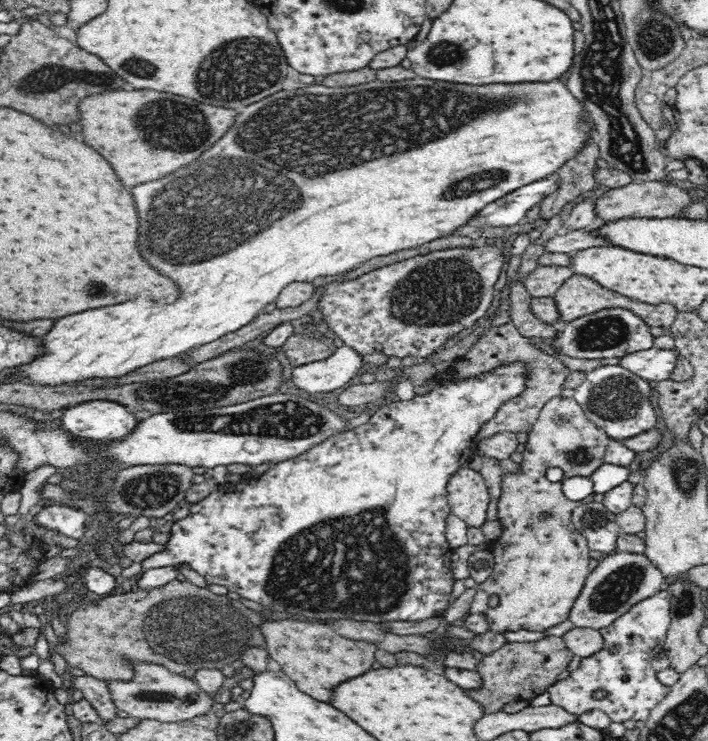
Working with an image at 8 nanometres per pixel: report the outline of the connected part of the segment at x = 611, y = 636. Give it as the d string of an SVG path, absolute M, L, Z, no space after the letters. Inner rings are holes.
M668 589L658 591L644 600L635 602L622 616L613 620L613 624L598 629L604 638L602 648L589 657L581 658L579 667L569 672L569 677L557 680L547 689L550 702L563 708L568 714L578 716L588 710L598 709L605 712L611 722L624 720L646 720L650 711L668 694L669 687L658 682L656 670L652 667L652 659L665 644L669 627L671 626L671 598ZM597 688L608 690L609 695L601 700L592 699L591 693Z

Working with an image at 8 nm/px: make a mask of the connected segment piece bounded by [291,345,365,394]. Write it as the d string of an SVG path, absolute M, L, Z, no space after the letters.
M344 345L324 360L292 366L291 388L300 394L330 392L346 386L361 366L362 356Z

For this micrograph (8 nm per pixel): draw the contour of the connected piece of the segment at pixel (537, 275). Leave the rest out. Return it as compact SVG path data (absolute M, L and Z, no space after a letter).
M537 266L525 276L523 283L531 296L553 297L573 274L569 266Z

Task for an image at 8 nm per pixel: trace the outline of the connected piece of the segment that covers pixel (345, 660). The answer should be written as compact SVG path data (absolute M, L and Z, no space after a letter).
M294 618L266 619L259 626L264 636L269 657L280 666L295 685L312 698L329 703L330 693L336 684L360 676L374 664L374 646L369 642L355 641L337 634L321 622L302 622Z

